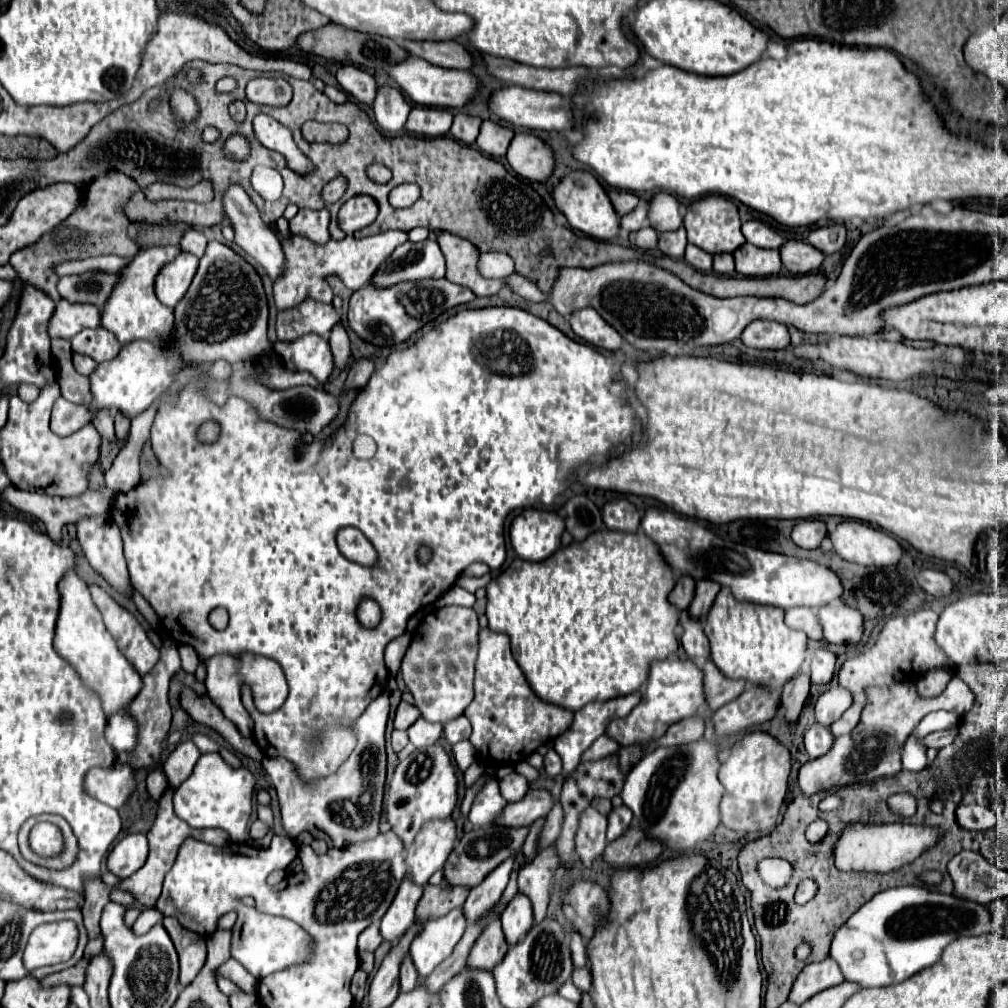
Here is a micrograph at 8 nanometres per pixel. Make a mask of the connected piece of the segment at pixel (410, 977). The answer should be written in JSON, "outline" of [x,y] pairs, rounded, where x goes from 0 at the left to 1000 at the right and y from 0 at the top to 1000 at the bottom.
{"outline":[[[402,947],[400,953],[398,953],[398,983],[410,983],[412,977],[414,977],[414,971],[416,971],[416,965],[412,963],[412,957],[408,955],[408,949]]]}

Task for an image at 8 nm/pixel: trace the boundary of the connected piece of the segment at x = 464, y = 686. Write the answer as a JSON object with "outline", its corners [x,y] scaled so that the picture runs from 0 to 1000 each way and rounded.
{"outline":[[[439,602],[430,606],[428,610],[422,610],[418,620],[412,624],[410,628],[410,636],[400,652],[398,658],[398,668],[400,668],[400,676],[406,682],[406,686],[412,689],[412,699],[416,701],[418,709],[424,715],[432,715],[432,717],[443,717],[451,711],[455,711],[463,699],[469,695],[469,666],[471,666],[471,654],[473,654],[473,646],[475,646],[475,616],[473,616],[473,608],[467,602]]]}

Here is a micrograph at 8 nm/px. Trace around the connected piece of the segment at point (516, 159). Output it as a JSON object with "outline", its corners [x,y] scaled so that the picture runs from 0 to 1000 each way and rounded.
{"outline":[[[513,132],[509,136],[503,160],[513,174],[525,180],[541,180],[551,168],[549,148],[529,132]]]}

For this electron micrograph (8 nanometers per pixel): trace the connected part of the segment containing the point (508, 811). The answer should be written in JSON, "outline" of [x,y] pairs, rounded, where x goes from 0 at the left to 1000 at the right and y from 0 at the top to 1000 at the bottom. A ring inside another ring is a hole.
{"outline":[[[525,785],[515,797],[503,797],[499,809],[491,813],[497,820],[525,820],[533,813],[541,811],[549,801],[549,791],[543,785]]]}

